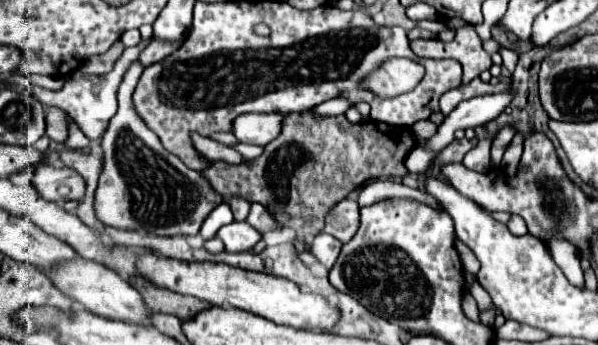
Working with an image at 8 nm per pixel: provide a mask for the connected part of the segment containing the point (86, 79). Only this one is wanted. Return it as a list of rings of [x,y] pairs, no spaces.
[[[141,42],[141,44],[133,46],[133,48],[127,48],[127,50],[119,56],[119,60],[115,62],[115,66],[113,66],[113,70],[111,70],[109,74],[95,76],[95,74],[83,74],[81,70],[77,70],[77,72],[73,72],[73,74],[65,80],[65,84],[63,84],[61,90],[55,90],[55,92],[53,92],[53,90],[45,90],[45,88],[41,88],[41,86],[31,86],[31,90],[33,90],[35,98],[37,98],[41,104],[45,104],[45,106],[55,106],[55,108],[67,112],[67,114],[79,124],[79,128],[83,130],[83,134],[85,134],[89,140],[97,142],[97,140],[103,136],[103,132],[105,132],[107,122],[111,120],[111,116],[117,112],[117,98],[115,98],[115,94],[117,94],[117,88],[119,88],[119,84],[121,84],[121,78],[125,76],[125,70],[129,70],[129,66],[137,60],[141,48],[145,48],[147,44],[149,44],[149,42]]]

